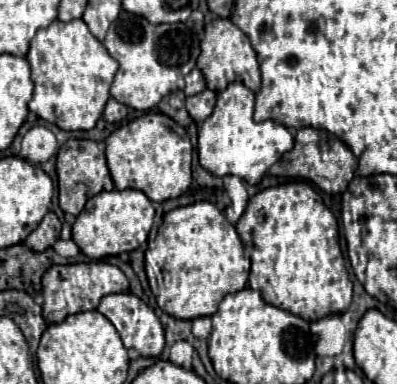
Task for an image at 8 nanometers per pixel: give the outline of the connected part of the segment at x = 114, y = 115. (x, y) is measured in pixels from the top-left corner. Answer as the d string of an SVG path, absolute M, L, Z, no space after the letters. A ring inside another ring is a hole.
M110 98L106 102L106 108L104 108L104 120L106 122L122 122L126 118L126 114L128 114L128 108L124 104L116 102L114 98Z

